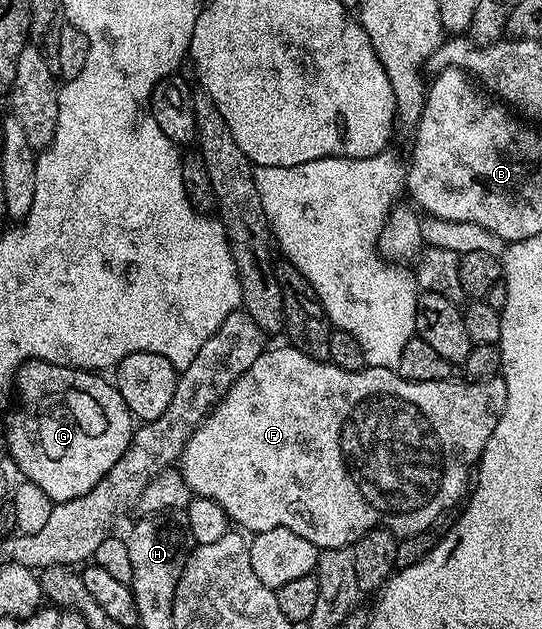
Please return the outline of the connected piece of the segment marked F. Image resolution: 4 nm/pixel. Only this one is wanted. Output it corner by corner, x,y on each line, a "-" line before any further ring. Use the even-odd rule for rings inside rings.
268,348
264,351
253,363
253,367
249,367
249,371
245,371
232,383
225,396
216,403
206,419
192,431
191,437
183,444
183,452
179,454
177,468
183,474
184,481
190,487
192,494
213,499
213,503
217,503
225,511
228,522
235,524
236,521
240,525
236,525
240,530
251,535
261,531
273,531
277,527
298,530
303,527
299,525
308,525
309,528
315,529
313,540
321,551
354,546
355,541
361,539
361,535
380,527
390,529
396,535
430,530
431,524
459,496
460,498
464,496
469,478
493,435
493,427
497,427
497,419
501,419
505,411
507,388
502,376
490,377
487,381
455,379
417,383
406,381
393,369
368,367
356,373
341,371
336,365
313,359
302,353
300,349
286,348

